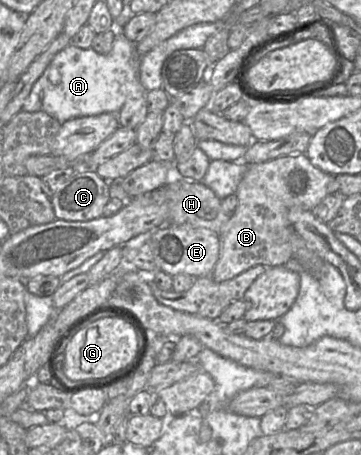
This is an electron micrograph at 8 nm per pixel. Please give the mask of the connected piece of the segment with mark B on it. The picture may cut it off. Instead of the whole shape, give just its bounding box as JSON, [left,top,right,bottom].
[211,154,338,280]

